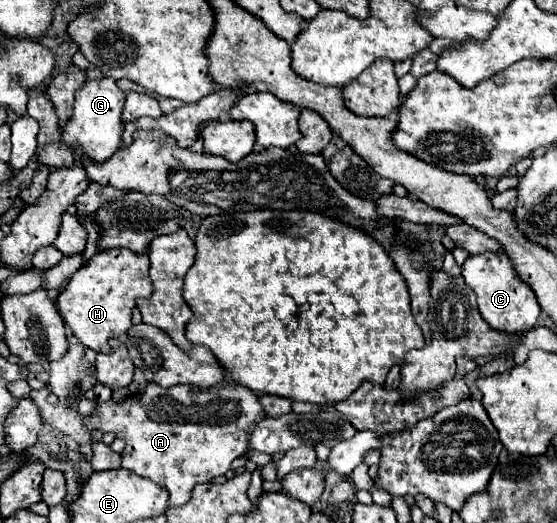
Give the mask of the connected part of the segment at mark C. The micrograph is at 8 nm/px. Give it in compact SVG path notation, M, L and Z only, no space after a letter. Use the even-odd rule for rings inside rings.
M506 253L470 255L468 261L462 265L462 277L466 285L476 293L478 311L492 329L508 333L508 335L512 333L522 335L534 329L538 315L540 315L540 305L530 285L524 283L514 271L514 265Z

